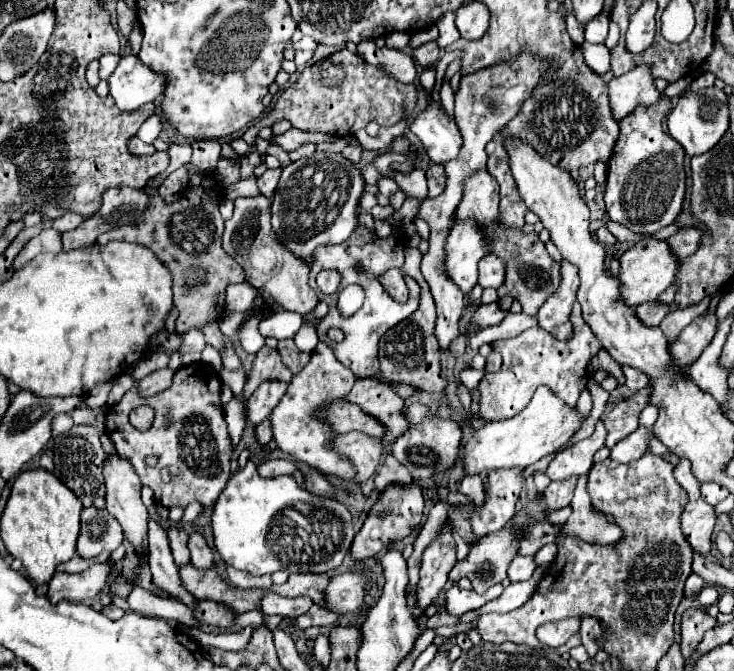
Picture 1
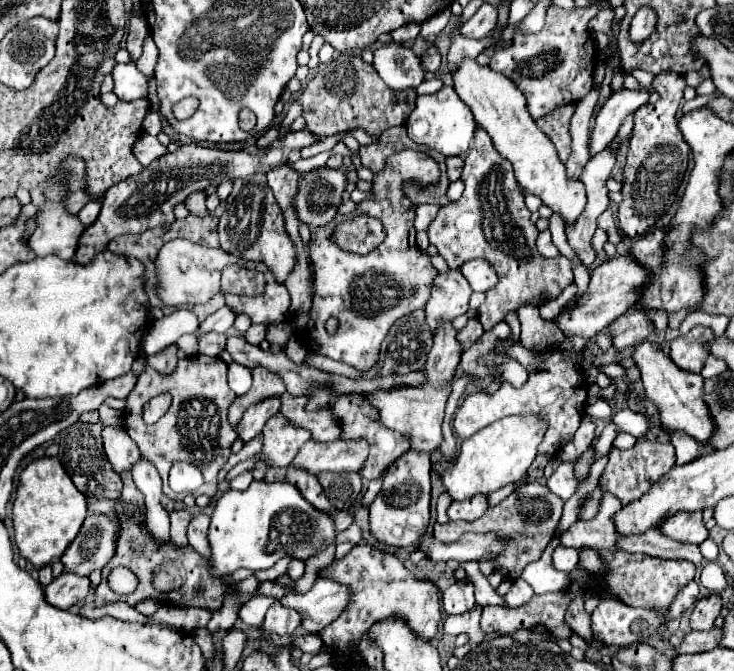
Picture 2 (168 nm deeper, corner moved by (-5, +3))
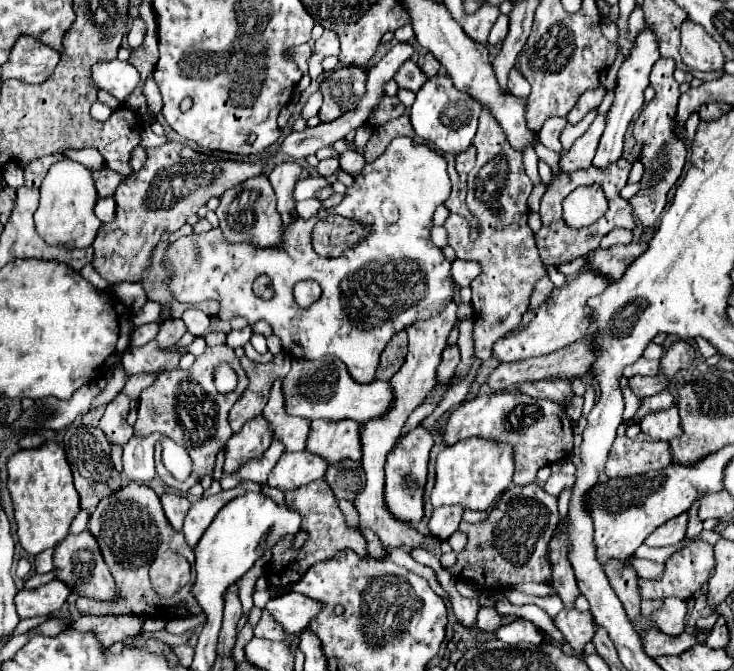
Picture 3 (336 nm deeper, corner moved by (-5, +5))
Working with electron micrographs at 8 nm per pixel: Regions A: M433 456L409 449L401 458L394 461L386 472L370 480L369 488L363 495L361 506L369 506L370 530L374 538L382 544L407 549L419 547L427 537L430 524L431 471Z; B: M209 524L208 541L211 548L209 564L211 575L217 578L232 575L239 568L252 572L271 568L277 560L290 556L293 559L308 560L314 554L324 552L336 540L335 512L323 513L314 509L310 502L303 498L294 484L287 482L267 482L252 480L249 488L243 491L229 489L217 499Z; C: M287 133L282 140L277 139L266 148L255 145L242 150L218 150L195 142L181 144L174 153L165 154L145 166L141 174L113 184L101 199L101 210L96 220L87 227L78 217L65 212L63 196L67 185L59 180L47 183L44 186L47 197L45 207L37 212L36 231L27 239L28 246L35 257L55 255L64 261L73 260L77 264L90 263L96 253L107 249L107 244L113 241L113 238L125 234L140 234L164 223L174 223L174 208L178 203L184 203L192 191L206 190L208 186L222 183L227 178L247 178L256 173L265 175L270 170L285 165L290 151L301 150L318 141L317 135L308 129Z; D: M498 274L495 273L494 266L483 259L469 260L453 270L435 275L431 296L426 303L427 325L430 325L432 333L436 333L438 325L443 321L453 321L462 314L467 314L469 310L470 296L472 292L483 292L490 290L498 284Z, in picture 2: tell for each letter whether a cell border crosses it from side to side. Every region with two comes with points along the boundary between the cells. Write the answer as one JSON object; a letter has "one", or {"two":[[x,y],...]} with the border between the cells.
{"A":{"two":[[386,472],[383,476],[379,492],[367,505]]},"B":"one","C":{"two":[[85,227],[77,239],[73,259]]},"D":{"two":[[459,268],[465,280],[472,291]]}}

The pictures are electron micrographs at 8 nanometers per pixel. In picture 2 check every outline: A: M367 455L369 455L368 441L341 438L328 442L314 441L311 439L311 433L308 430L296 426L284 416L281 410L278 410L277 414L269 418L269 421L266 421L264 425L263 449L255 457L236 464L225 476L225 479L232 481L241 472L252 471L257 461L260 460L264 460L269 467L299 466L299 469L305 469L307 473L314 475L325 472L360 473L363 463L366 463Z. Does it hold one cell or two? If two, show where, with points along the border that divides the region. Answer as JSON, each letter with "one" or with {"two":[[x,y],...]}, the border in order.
{"A":{"two":[[310,439],[297,451],[291,464]]}}

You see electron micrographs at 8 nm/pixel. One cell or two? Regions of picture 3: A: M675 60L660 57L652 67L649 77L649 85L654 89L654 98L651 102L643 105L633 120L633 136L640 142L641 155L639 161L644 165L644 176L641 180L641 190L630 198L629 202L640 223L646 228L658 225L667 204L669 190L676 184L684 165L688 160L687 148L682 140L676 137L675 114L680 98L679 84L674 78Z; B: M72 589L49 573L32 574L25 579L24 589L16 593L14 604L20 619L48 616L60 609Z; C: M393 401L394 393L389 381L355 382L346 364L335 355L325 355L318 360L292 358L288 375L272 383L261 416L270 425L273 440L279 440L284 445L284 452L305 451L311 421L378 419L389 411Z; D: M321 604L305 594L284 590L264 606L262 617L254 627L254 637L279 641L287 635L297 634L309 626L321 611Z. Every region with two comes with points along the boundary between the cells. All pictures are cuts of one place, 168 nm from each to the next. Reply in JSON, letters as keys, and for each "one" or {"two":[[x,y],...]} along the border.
{"A":"one","B":{"two":[[55,579],[43,583],[34,589],[24,589]]},"C":{"two":[[280,380],[285,411],[289,415],[296,415],[310,421]]},"D":{"two":[[264,610],[276,622],[287,634]]}}

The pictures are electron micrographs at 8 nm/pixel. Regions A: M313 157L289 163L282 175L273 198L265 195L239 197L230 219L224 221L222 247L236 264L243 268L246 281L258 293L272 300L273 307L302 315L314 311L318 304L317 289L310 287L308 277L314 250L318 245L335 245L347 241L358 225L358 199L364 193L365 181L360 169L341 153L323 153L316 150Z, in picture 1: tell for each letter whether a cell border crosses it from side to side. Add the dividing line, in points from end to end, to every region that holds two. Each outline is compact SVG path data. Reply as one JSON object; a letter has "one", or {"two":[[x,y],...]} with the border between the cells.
{"A":{"two":[[272,198],[270,220],[272,230],[288,248],[308,261]]}}

